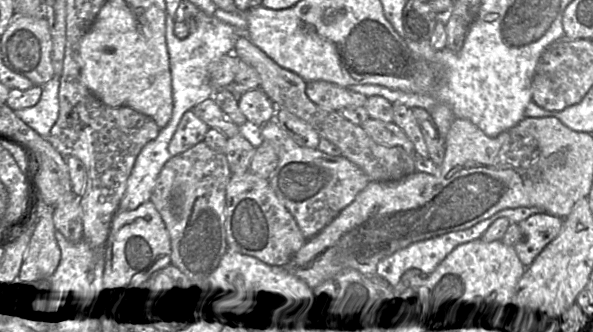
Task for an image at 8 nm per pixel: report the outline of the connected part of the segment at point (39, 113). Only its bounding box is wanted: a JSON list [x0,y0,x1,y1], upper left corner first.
[16,74,60,137]

